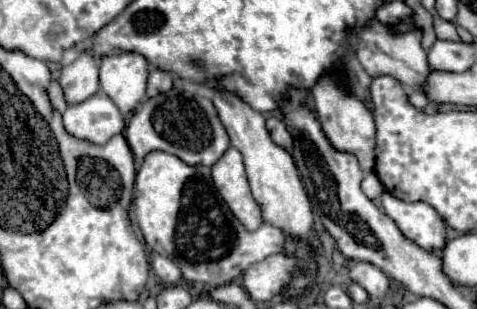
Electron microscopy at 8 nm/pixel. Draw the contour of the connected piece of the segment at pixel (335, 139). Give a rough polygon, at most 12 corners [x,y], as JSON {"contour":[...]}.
{"contour":[[334,67],[312,87],[322,129],[338,151],[374,169],[374,119]]}

